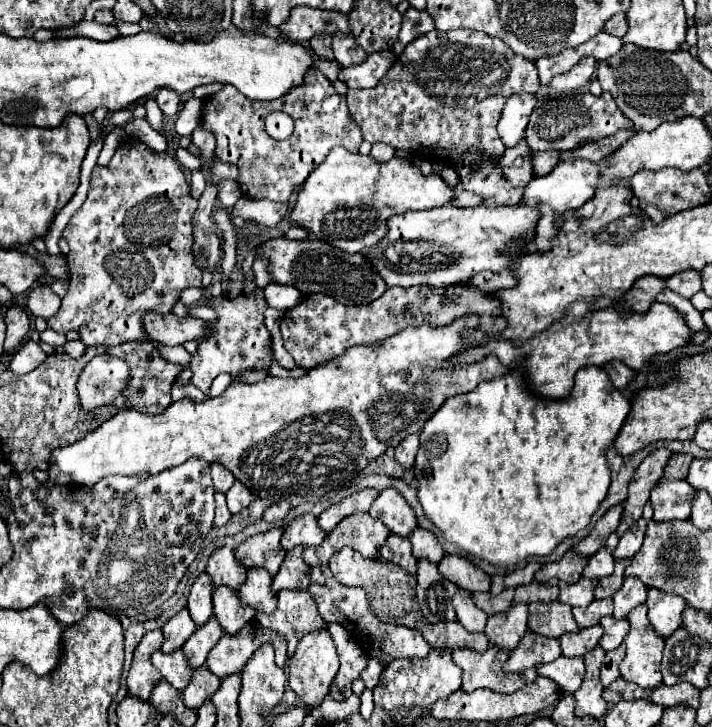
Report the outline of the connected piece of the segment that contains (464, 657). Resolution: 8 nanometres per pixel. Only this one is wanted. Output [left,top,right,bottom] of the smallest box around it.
[453,645,537,693]

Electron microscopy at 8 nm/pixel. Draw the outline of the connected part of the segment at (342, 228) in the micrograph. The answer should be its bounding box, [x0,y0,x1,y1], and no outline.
[291,147,455,253]

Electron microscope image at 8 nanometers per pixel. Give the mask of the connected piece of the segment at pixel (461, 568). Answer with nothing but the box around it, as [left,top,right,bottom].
[439,553,491,593]

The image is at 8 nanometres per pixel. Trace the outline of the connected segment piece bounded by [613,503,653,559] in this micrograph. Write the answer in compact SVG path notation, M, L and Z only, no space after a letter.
M647 503L647 505L645 505L645 511L643 511L643 515L641 515L641 519L639 519L639 523L635 523L635 525L619 539L619 545L617 545L617 549L613 551L613 557L615 557L615 559L633 557L633 555L639 551L639 547L641 547L641 543L643 543L645 527L647 527L647 523L651 521L651 517L653 517L653 507Z

